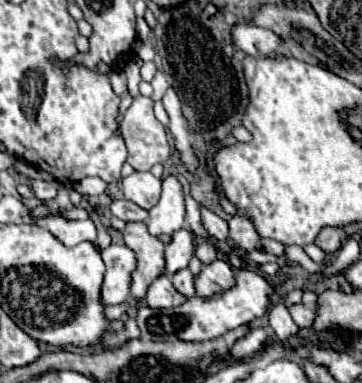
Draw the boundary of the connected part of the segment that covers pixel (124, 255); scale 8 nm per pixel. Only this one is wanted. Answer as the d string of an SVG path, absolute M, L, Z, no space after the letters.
M110 245L102 249L102 261L106 265L104 283L100 289L100 303L102 305L120 305L126 303L130 297L128 283L132 267L136 267L136 257L124 245Z

